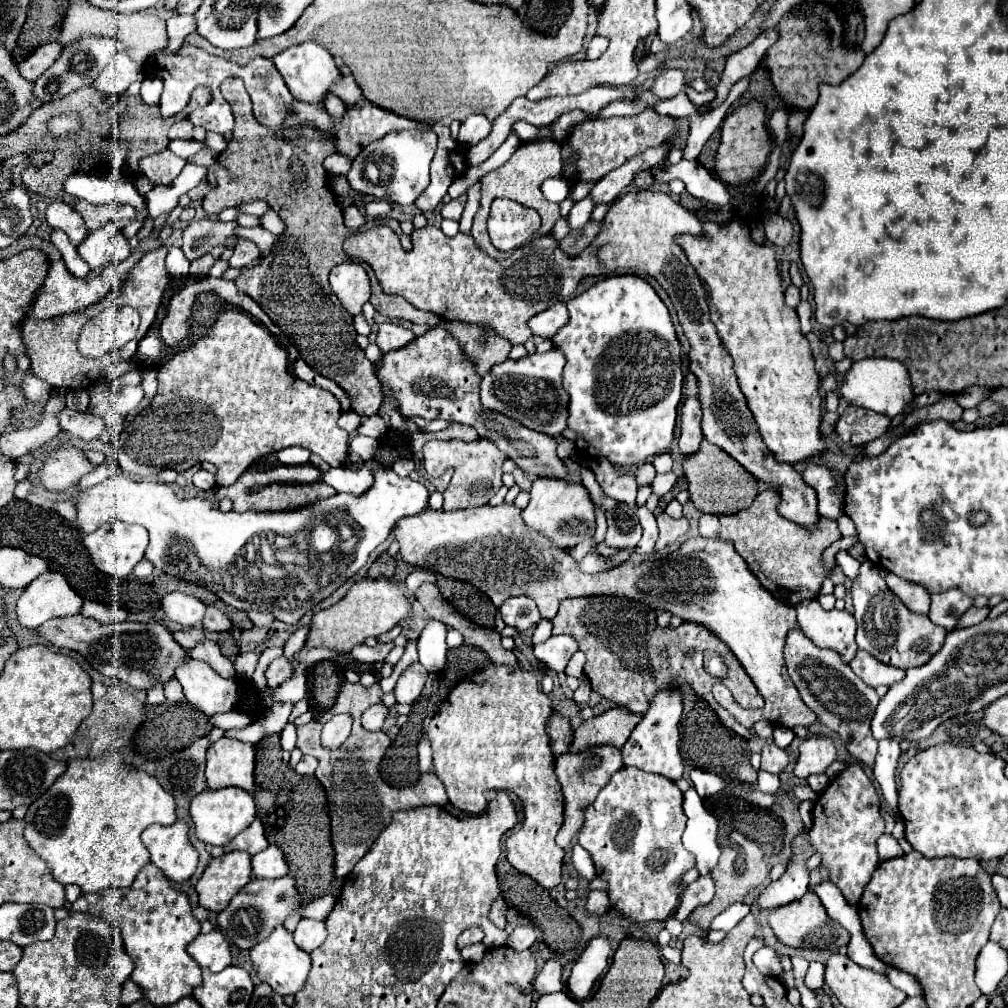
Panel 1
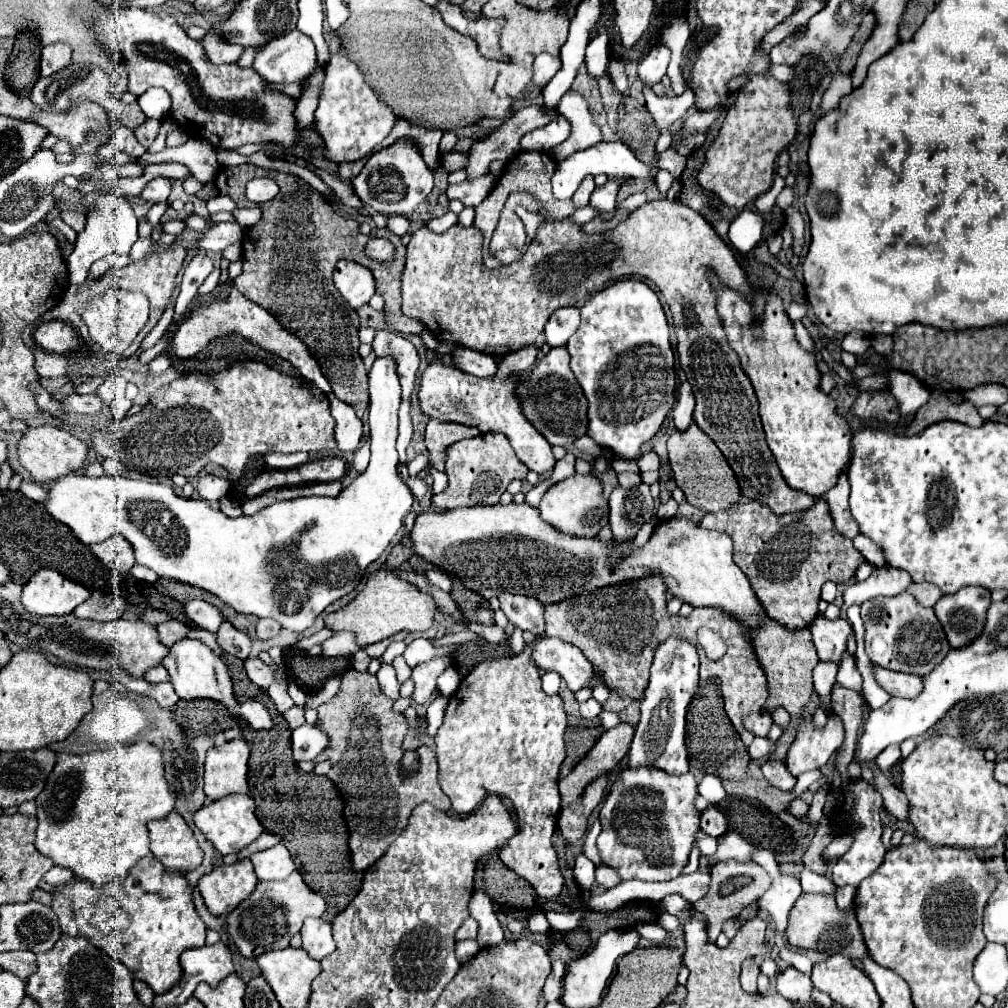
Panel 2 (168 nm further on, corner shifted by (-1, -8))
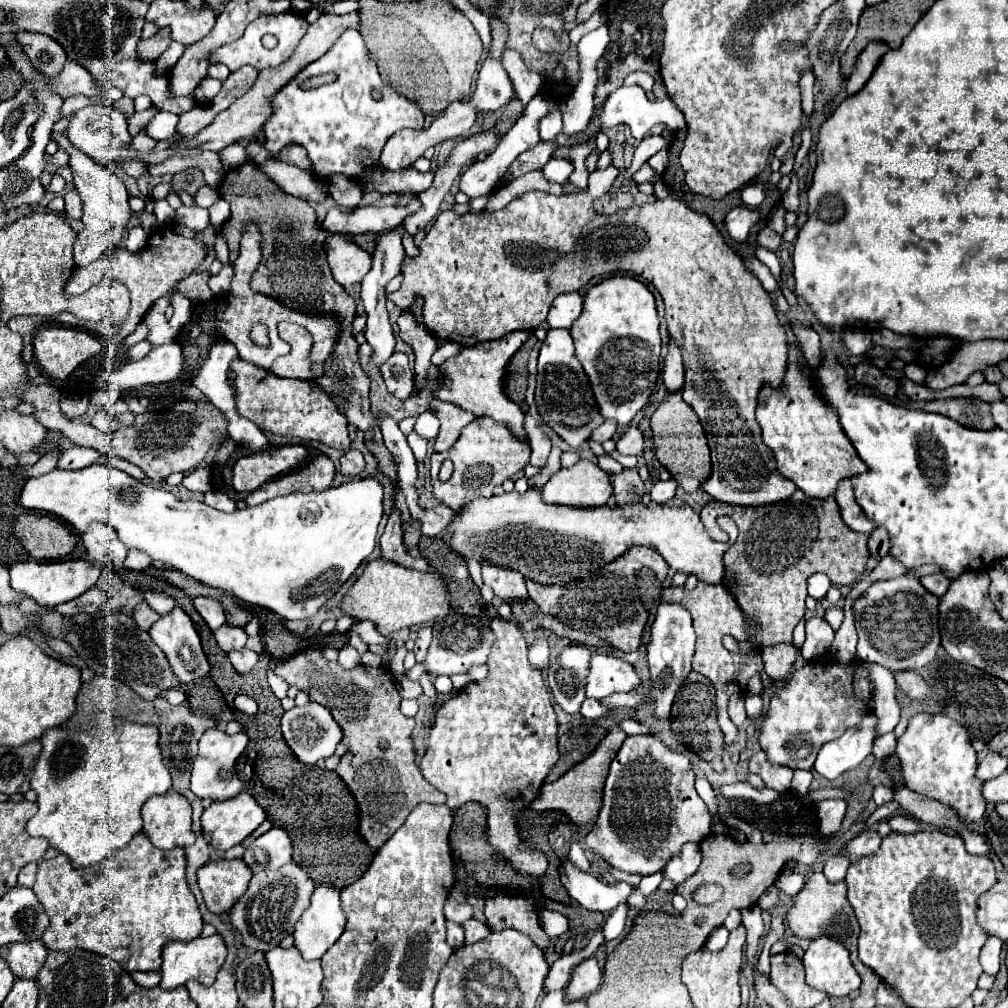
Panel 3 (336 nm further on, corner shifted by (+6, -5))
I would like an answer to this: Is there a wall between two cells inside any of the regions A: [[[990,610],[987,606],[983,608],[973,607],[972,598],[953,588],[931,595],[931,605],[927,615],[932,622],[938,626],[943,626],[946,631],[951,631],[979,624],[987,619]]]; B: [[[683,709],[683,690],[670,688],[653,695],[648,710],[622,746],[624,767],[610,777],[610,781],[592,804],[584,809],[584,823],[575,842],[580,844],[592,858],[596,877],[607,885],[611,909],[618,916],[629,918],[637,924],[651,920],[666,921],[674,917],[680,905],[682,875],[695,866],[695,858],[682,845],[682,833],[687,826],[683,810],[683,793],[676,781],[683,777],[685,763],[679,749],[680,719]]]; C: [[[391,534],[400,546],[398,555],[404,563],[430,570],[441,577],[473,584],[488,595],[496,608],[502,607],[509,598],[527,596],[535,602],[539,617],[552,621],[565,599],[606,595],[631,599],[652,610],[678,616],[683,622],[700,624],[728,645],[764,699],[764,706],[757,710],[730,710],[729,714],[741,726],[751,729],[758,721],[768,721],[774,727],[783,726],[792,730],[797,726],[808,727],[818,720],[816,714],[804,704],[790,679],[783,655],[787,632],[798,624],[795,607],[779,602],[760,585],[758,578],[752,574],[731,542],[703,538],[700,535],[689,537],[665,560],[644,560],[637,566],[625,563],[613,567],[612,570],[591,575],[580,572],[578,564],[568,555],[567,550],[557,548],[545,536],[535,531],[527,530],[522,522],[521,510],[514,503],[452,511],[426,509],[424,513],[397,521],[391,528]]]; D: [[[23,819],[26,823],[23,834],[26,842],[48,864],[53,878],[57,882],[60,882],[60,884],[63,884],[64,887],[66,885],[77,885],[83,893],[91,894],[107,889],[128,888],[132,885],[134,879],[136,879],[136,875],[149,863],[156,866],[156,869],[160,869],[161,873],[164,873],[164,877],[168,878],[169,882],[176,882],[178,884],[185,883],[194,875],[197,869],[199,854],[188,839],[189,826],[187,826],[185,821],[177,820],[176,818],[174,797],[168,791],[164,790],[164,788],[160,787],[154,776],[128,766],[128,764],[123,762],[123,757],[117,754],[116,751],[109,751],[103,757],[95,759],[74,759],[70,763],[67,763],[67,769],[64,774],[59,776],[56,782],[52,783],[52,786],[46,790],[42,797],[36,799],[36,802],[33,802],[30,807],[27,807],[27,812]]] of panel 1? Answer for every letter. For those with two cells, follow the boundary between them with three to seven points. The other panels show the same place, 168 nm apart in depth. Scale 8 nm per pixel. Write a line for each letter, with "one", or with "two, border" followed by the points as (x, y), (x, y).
A: two, border (972, 607), (970, 606), (959, 617), (954, 624), (955, 628)
B: two, border (624, 765), (634, 765), (644, 771), (663, 775), (675, 783)
C: one
D: two, border (177, 820), (170, 825), (153, 823), (140, 835), (140, 839), (149, 854), (150, 862)

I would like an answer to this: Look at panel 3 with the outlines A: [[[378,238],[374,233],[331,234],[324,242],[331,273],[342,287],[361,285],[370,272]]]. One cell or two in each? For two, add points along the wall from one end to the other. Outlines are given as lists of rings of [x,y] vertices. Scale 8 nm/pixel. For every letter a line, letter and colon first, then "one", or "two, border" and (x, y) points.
A: two, border (348, 235), (360, 247), (372, 257)

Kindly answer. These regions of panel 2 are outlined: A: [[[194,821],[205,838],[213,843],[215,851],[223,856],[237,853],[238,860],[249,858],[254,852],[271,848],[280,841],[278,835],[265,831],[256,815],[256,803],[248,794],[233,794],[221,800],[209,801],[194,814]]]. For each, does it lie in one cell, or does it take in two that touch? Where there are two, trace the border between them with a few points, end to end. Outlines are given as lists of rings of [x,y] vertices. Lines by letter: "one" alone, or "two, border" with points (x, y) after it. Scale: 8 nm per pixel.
A: two, border (264, 831), (250, 842), (237, 853)

